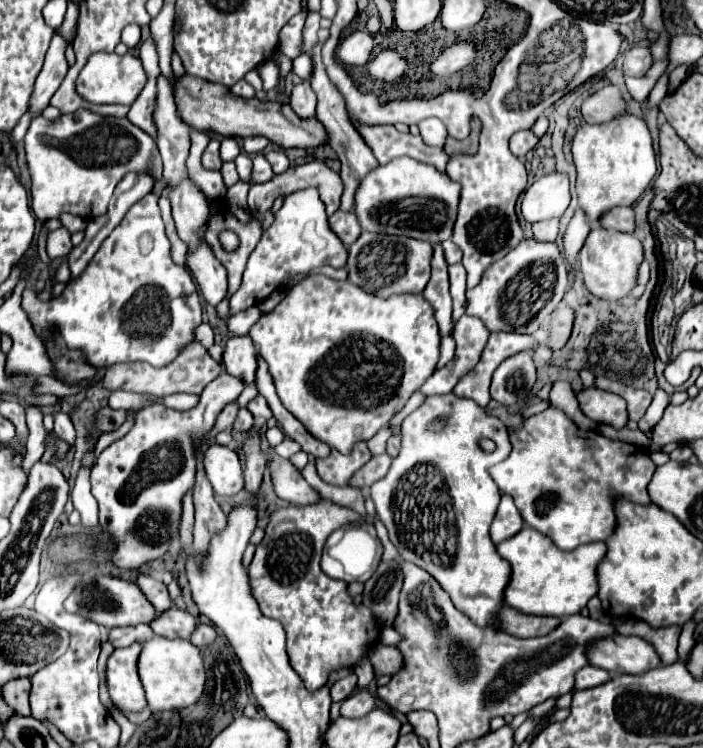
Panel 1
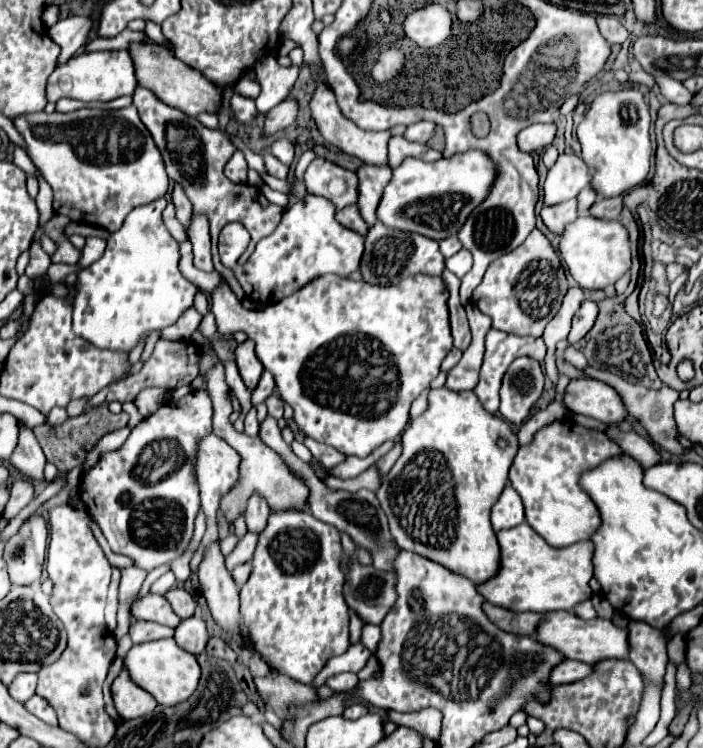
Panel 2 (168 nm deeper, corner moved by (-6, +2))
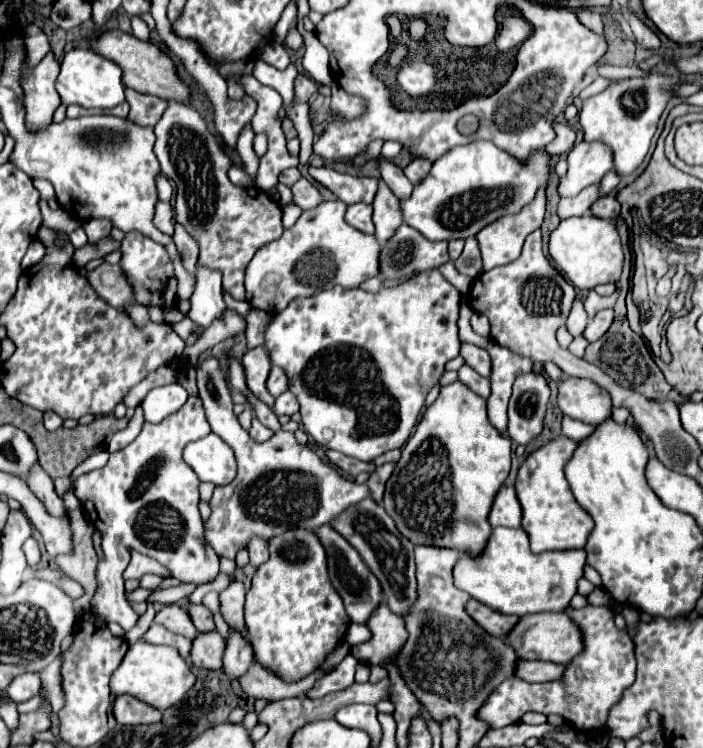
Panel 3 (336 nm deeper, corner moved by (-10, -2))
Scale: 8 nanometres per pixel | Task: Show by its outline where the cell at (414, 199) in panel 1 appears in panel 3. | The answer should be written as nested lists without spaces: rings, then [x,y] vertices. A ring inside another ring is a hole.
[[[474,140],[472,144],[466,146],[456,146],[450,152],[446,152],[442,158],[438,158],[428,176],[424,176],[420,182],[414,184],[414,192],[400,200],[400,210],[404,224],[416,228],[420,234],[424,234],[428,240],[454,240],[454,238],[472,238],[478,230],[482,230],[488,222],[494,222],[496,218],[504,214],[514,214],[520,212],[520,208],[528,202],[532,202],[536,190],[540,186],[546,186],[548,182],[548,164],[550,156],[540,150],[532,156],[532,160],[524,166],[492,142],[482,142]]]

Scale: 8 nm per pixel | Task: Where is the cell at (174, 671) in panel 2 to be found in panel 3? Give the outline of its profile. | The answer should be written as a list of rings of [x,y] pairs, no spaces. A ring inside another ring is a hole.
[[[144,640],[132,644],[110,678],[110,690],[114,694],[132,694],[158,710],[166,710],[184,700],[186,692],[196,684],[196,678],[188,666],[188,662],[180,656],[180,652],[172,646],[154,646]]]

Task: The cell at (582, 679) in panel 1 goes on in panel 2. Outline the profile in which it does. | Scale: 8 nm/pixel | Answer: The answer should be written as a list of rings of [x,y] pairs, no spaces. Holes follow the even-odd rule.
[[[564,660],[560,664],[556,664],[550,672],[550,682],[552,684],[564,684],[564,682],[574,682],[580,680],[584,676],[588,676],[592,672],[592,666],[584,664],[584,662],[576,662],[576,660]]]

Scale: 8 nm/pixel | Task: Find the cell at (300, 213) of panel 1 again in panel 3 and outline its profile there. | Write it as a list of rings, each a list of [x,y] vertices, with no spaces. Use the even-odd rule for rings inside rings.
[[[322,202],[320,206],[302,212],[298,222],[284,230],[278,240],[264,244],[246,268],[248,304],[268,314],[276,314],[284,310],[292,298],[314,296],[336,284],[342,288],[358,288],[366,278],[378,276],[380,244],[376,236],[346,224],[344,214],[344,202]]]

